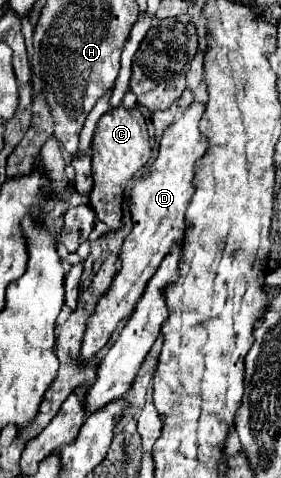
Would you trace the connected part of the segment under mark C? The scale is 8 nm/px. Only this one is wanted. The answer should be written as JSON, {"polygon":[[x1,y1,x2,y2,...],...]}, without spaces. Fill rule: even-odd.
{"polygon":[[110,109,106,115,100,117,94,137,92,137,92,177,94,187,90,191,90,207,94,209,96,217,104,221,110,229,118,229,122,225,122,193,128,181,138,173,146,161,150,159,150,137,146,119,142,117,140,109]]}

